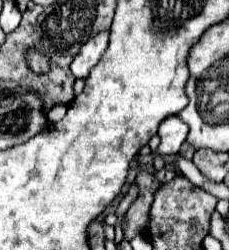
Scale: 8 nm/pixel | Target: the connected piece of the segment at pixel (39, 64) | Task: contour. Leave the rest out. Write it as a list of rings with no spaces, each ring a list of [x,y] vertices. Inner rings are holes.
[[[30,50],[28,52],[28,66],[34,70],[34,72],[46,72],[48,70],[48,60],[36,52],[36,50]]]

